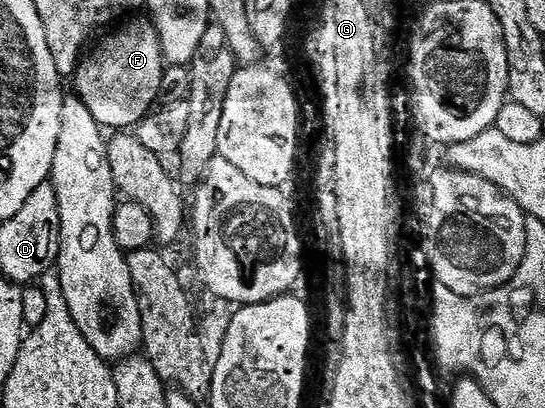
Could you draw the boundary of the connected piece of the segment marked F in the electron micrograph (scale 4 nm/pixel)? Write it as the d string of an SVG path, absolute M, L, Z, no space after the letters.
M149 20L130 22L112 29L98 43L100 46L96 45L80 61L79 68L73 75L74 93L84 102L85 107L89 108L93 119L103 128L138 126L151 113L156 105L155 97L163 86L165 59L161 40L157 36L157 28Z

